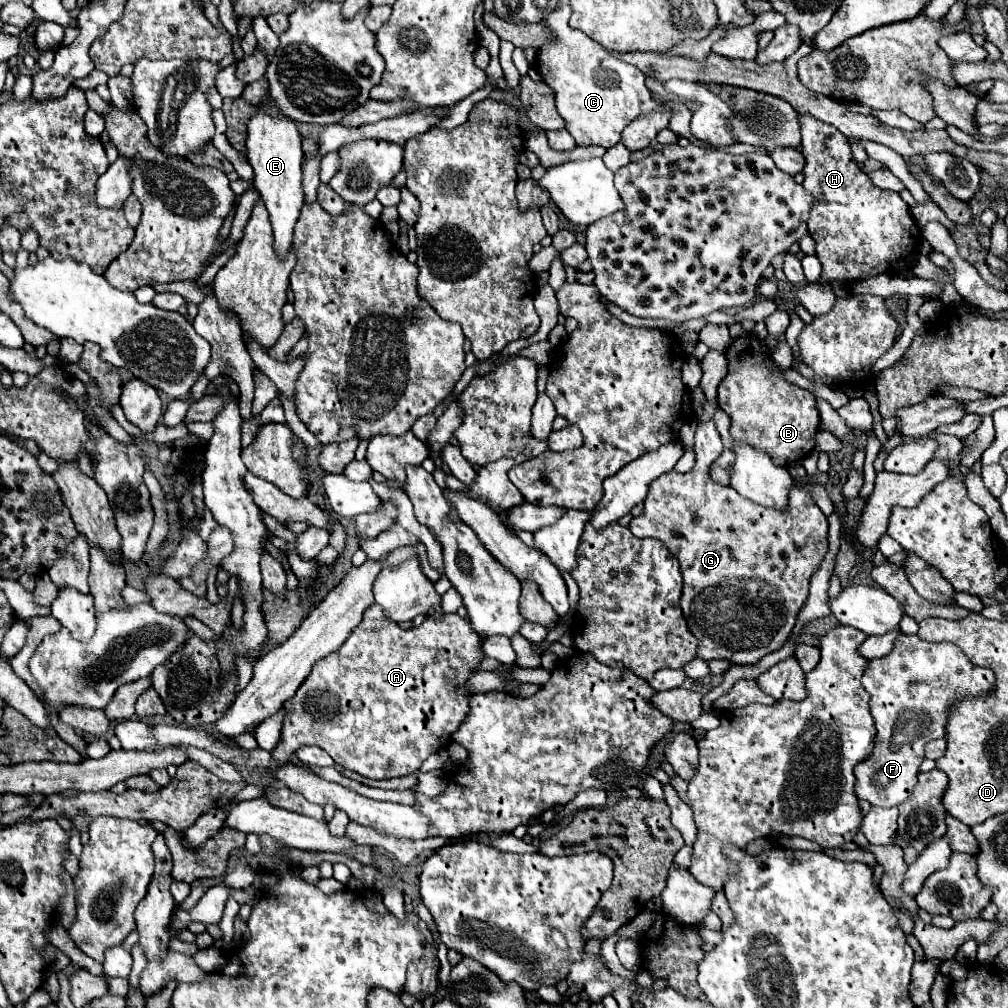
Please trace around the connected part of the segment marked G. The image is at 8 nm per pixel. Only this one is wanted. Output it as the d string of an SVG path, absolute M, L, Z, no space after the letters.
M712 421L696 429L694 443L696 463L692 471L676 475L676 471L654 479L648 487L646 509L640 517L634 517L628 529L636 537L660 539L668 551L680 561L680 571L684 575L682 589L682 611L688 621L688 629L700 639L698 657L704 661L726 659L738 665L754 665L764 655L780 649L798 617L800 607L808 597L810 577L818 571L826 551L828 551L828 521L822 509L812 501L812 497L798 487L790 491L790 505L786 511L774 511L762 507L738 495L732 487L724 487L710 479L708 465L712 465L722 453L722 441Z

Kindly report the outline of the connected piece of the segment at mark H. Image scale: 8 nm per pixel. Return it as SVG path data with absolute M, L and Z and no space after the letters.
M800 115L800 127L802 127L802 153L806 159L802 185L814 197L808 213L810 215L808 233L816 241L814 255L822 263L822 275L818 283L832 283L832 281L852 283L880 273L900 275L902 271L908 271L918 259L920 245L922 245L920 227L912 219L908 205L902 201L898 193L880 189L870 181L870 177L856 165L848 139L836 127L808 115Z

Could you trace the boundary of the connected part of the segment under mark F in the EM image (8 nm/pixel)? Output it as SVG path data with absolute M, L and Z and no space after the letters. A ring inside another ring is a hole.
M902 633L894 641L894 647L888 655L880 659L870 659L862 675L862 685L870 695L870 711L878 733L870 757L860 761L854 769L856 797L876 807L896 807L902 801L906 801L912 793L912 787L916 785L918 767L924 759L924 745L932 739L942 739L948 733L946 723L950 709L964 697L980 697L992 693L994 683L994 673L988 667L974 665L954 643L928 643L922 641L918 635Z

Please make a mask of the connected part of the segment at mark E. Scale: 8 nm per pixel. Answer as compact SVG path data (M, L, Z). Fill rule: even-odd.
M260 109L248 123L248 163L254 169L254 189L264 199L264 207L270 215L272 231L274 231L274 251L282 259L292 245L292 231L298 221L300 209L304 205L302 193L302 141L296 127L296 121L278 113L278 117L270 117L264 109Z

